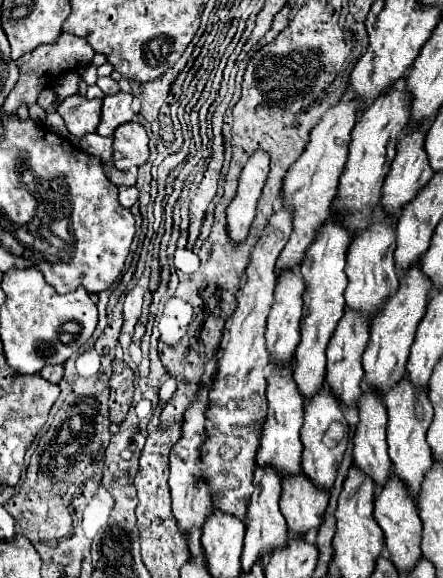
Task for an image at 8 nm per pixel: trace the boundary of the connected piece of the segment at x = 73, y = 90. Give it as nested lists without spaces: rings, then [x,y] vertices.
[[[69,72],[69,74],[61,76],[57,86],[55,86],[57,96],[63,100],[63,98],[67,98],[71,94],[77,94],[79,92],[79,82],[81,82],[81,74],[79,72]]]

